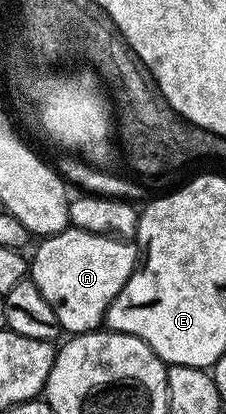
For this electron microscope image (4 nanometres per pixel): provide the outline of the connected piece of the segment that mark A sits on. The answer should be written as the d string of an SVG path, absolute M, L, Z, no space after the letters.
M74 226L42 238L38 243L41 244L33 259L31 255L31 278L39 293L43 293L43 301L55 309L62 332L75 336L98 330L105 310L119 289L127 285L131 273L137 270L138 248L124 238L96 235Z

